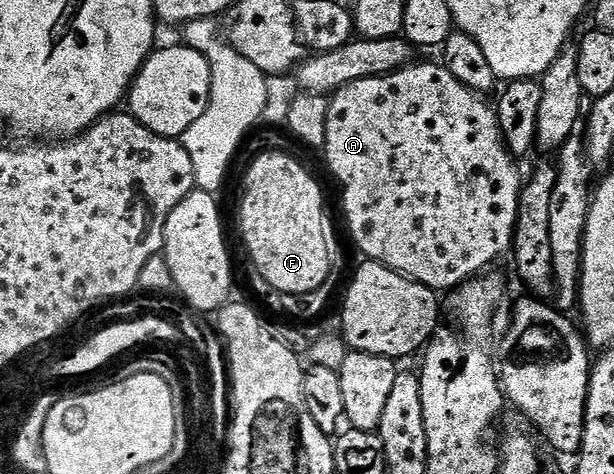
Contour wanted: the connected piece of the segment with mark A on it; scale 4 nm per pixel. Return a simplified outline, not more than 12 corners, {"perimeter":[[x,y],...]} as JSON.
{"perimeter":[[439,62],[331,96],[365,260],[437,293],[512,251],[522,175]]}

